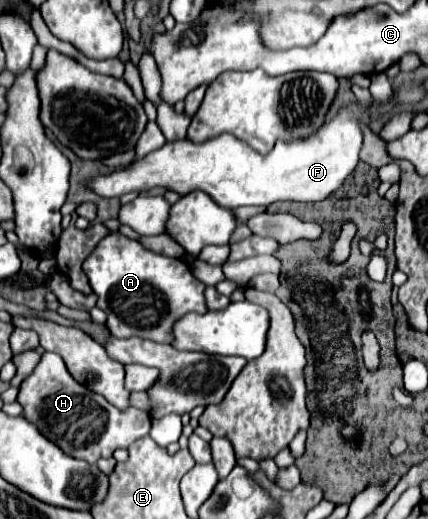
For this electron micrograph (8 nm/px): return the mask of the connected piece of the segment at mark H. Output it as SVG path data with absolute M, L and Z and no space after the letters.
M44 353L30 377L20 385L18 403L24 407L24 417L38 427L38 431L56 443L72 457L96 463L100 457L112 457L118 447L128 447L150 431L150 415L136 407L120 411L102 395L88 391L72 379L64 361L56 353Z

